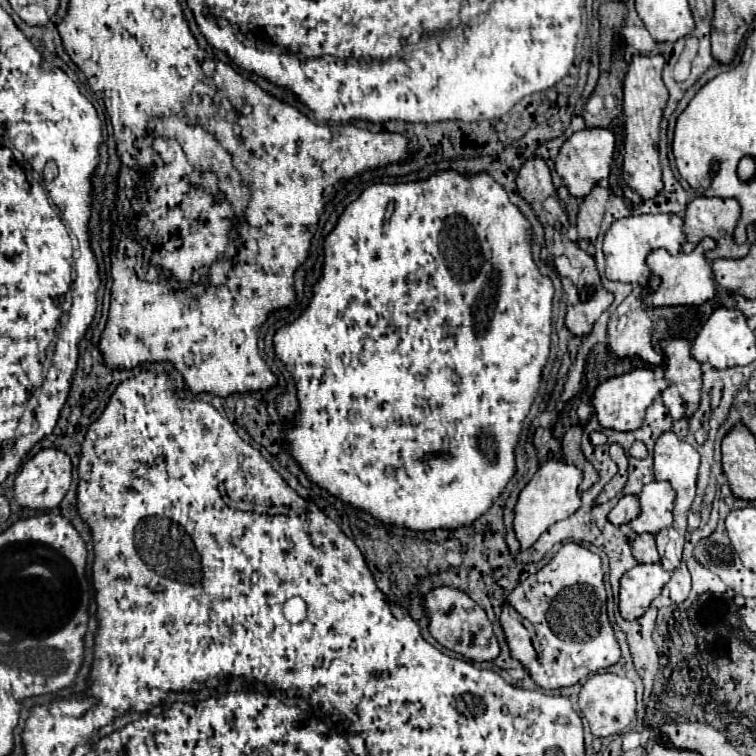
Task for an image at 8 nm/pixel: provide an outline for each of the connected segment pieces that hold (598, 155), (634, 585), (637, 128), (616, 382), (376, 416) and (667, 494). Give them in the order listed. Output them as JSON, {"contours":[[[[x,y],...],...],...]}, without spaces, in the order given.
{"contours":[[[[601,127],[577,131],[563,143],[563,147],[555,159],[555,169],[573,197],[589,195],[589,191],[593,189],[595,183],[609,177],[613,151],[615,151],[615,135],[609,129],[601,129]]],[[[635,565],[621,577],[619,589],[619,611],[627,621],[639,619],[651,601],[661,593],[669,573],[661,565]]],[[[633,55],[625,81],[623,81],[623,113],[625,113],[625,153],[623,153],[623,177],[627,185],[637,191],[643,199],[655,197],[661,189],[661,167],[659,167],[659,123],[667,101],[667,89],[661,79],[665,59],[663,55]]],[[[635,369],[631,373],[607,379],[593,393],[593,407],[601,427],[615,431],[633,431],[639,429],[645,417],[645,409],[653,403],[653,399],[667,387],[665,379],[657,379],[651,369]]],[[[445,171],[417,183],[377,183],[367,187],[361,197],[343,211],[335,229],[325,239],[323,277],[313,289],[315,293],[309,307],[297,321],[281,327],[273,337],[275,353],[293,373],[297,383],[301,407],[293,425],[285,427],[289,453],[313,483],[345,503],[369,511],[383,523],[393,523],[413,531],[457,529],[461,525],[471,525],[493,505],[515,473],[513,449],[521,433],[521,423],[537,395],[541,369],[547,361],[551,343],[553,283],[549,277],[543,277],[533,263],[529,235],[527,219],[509,201],[505,189],[487,173],[463,177],[459,173]]],[[[651,481],[639,493],[641,515],[629,521],[633,533],[659,533],[673,521],[673,489],[667,481]]]]}

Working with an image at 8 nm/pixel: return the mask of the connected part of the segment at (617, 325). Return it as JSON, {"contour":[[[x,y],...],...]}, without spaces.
{"contour":[[[637,287],[629,297],[613,311],[607,327],[609,351],[613,357],[641,357],[651,365],[661,363],[661,355],[651,345],[653,323],[647,315],[647,307],[641,303],[643,287]]]}

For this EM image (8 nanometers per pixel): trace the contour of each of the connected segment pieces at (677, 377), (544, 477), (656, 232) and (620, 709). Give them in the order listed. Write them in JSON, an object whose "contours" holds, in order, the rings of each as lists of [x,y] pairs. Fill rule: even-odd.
{"contours":[[[[665,339],[659,343],[665,355],[665,379],[669,387],[661,393],[673,419],[691,417],[701,395],[701,365],[691,357],[691,343],[685,339]]],[[[547,461],[537,469],[533,479],[519,493],[519,499],[515,505],[513,527],[515,527],[517,541],[521,545],[521,551],[527,551],[541,537],[541,533],[549,529],[553,523],[567,519],[579,509],[581,505],[581,497],[577,491],[579,483],[581,483],[581,471],[575,465],[567,465],[561,461]]],[[[673,213],[633,215],[633,217],[617,219],[605,233],[605,241],[603,241],[607,279],[621,283],[639,283],[649,279],[649,267],[645,263],[645,257],[659,247],[667,249],[671,255],[677,255],[681,251],[681,245],[685,243],[685,235],[681,227],[683,227],[683,219]]],[[[595,673],[581,687],[579,709],[589,721],[591,733],[595,737],[609,737],[615,733],[623,733],[629,727],[629,723],[635,719],[635,685],[627,677],[611,673]]]]}

